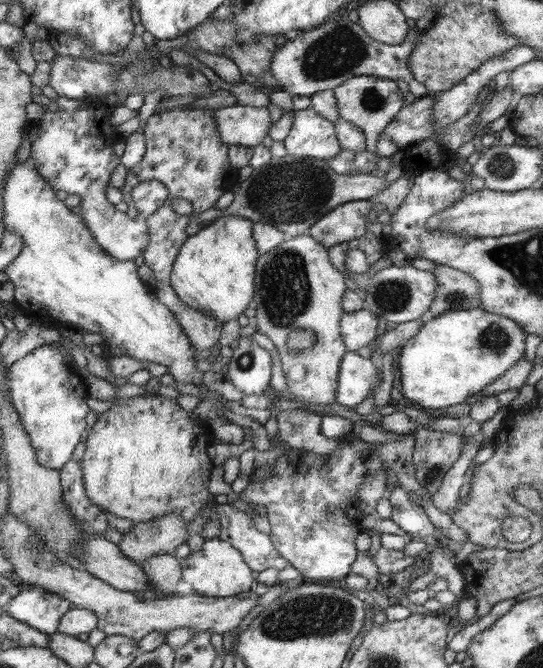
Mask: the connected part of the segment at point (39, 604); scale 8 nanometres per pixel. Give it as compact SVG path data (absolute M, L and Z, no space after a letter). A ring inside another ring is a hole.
M21 587L18 596L4 607L9 616L50 636L60 631L61 620L72 606L57 593L42 587Z

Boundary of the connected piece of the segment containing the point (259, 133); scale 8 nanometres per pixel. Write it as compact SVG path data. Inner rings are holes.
M235 104L218 108L211 116L225 144L257 147L272 124L268 112L266 107Z

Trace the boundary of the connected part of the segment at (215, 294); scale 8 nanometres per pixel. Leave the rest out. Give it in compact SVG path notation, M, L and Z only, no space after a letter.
M222 215L186 239L170 274L170 284L184 303L223 323L238 319L240 314L245 312L256 294L257 261L260 259L257 241L254 240L253 224L254 222L246 217Z

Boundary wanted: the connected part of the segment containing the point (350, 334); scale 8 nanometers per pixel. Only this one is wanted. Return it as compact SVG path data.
M365 308L342 315L341 335L350 351L358 352L359 348L370 344L376 338L376 328L378 318Z

